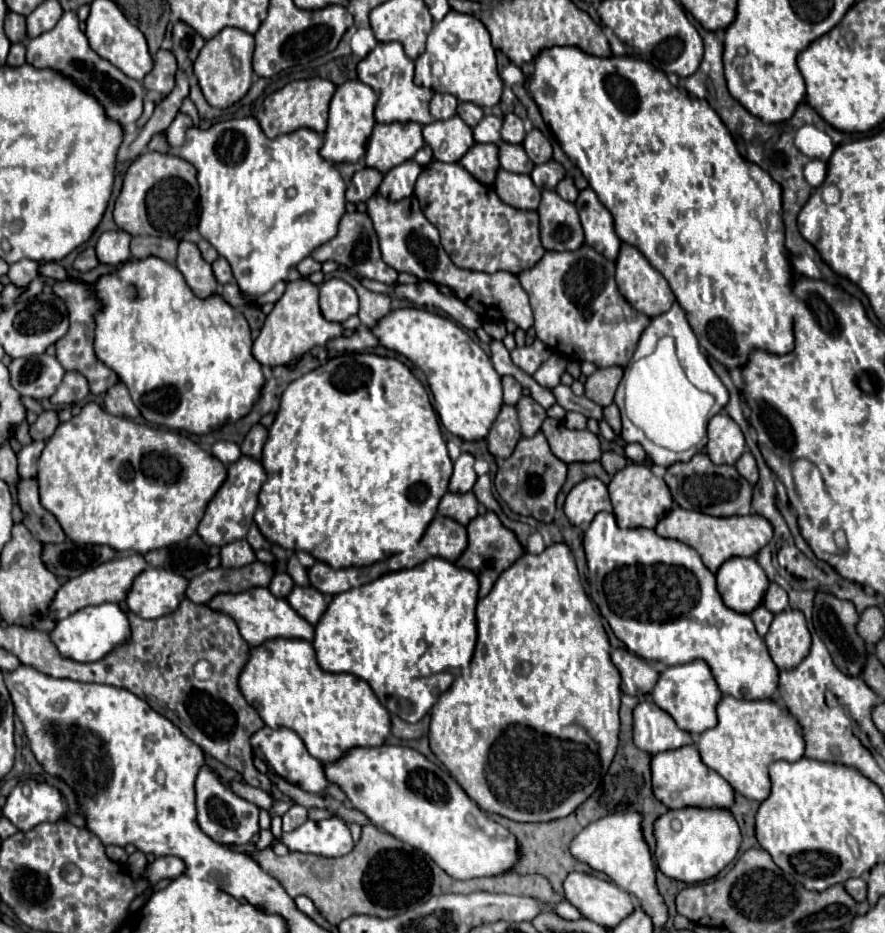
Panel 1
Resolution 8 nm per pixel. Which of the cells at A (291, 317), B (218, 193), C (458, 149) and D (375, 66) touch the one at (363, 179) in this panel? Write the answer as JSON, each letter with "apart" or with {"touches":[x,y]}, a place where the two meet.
{"A":"apart","B":{"touches":[345,192]},"C":"apart","D":"apart"}

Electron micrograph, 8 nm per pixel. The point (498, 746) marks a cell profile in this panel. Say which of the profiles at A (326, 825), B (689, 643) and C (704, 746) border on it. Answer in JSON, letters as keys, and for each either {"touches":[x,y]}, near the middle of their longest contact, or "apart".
{"A":"apart","B":{"touches":[594,603]},"C":"apart"}

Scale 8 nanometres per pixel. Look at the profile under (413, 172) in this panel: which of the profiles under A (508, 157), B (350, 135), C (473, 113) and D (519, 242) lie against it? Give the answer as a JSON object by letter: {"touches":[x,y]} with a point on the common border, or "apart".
{"A":"apart","B":"apart","C":"apart","D":{"touches":[417,180]}}

